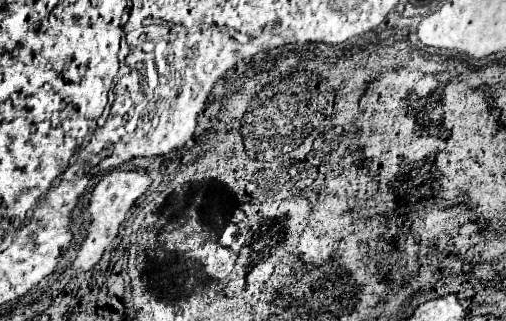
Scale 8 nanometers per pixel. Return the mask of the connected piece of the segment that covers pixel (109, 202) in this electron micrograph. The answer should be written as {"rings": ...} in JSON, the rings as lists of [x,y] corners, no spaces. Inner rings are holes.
{"rings":[[[112,171],[112,173],[108,173],[108,175],[102,177],[102,181],[96,185],[96,189],[90,195],[90,205],[88,205],[90,225],[88,225],[88,235],[86,235],[84,243],[80,245],[80,251],[78,251],[78,255],[76,255],[74,263],[72,263],[72,269],[76,273],[88,271],[88,269],[92,269],[100,261],[104,249],[118,235],[120,223],[126,219],[128,209],[150,187],[150,183],[152,183],[152,179],[146,173],[142,173],[142,171]]]}

